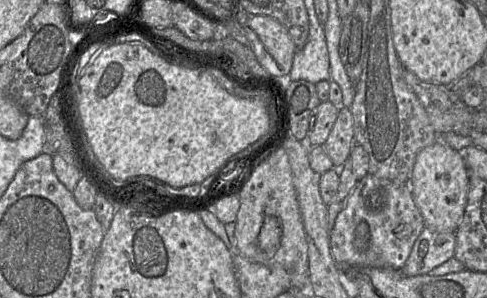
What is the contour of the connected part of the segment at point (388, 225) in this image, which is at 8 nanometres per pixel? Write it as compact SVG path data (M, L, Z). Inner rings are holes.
M368 173L357 182L336 218L330 231L331 252L340 271L356 267L400 270L425 227L425 221L413 200L411 182L395 184ZM361 222L366 222L370 230L366 250L358 250L354 246L355 229Z

